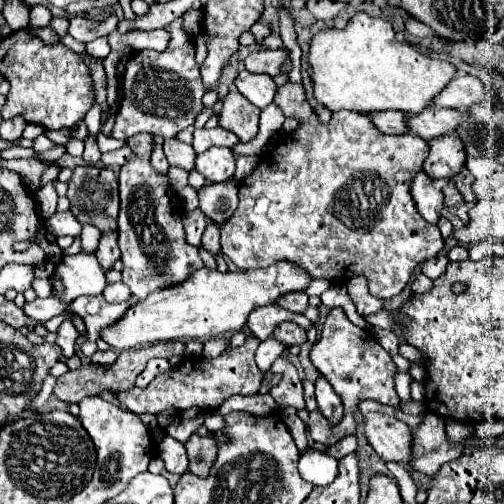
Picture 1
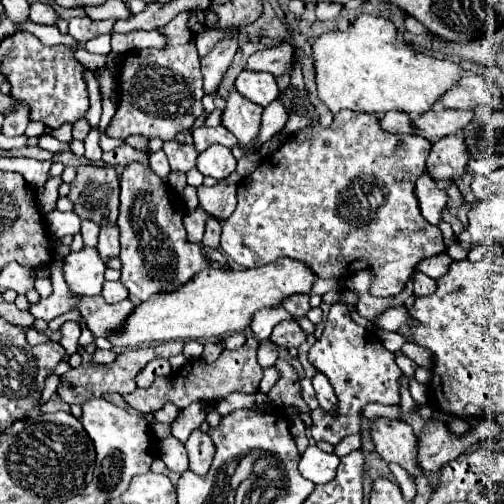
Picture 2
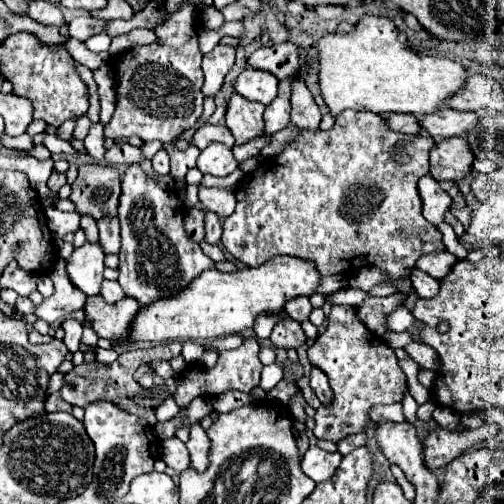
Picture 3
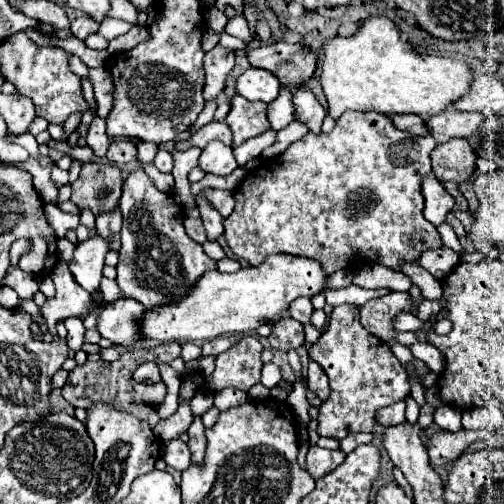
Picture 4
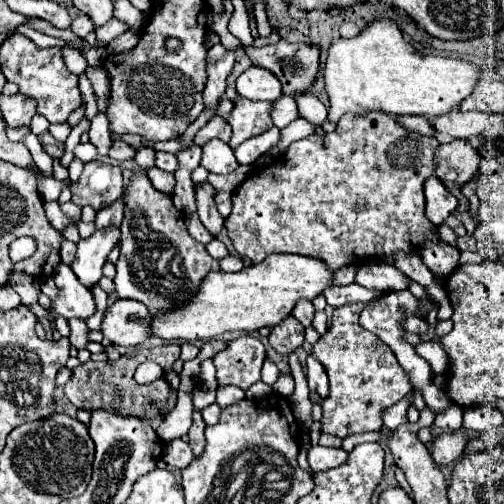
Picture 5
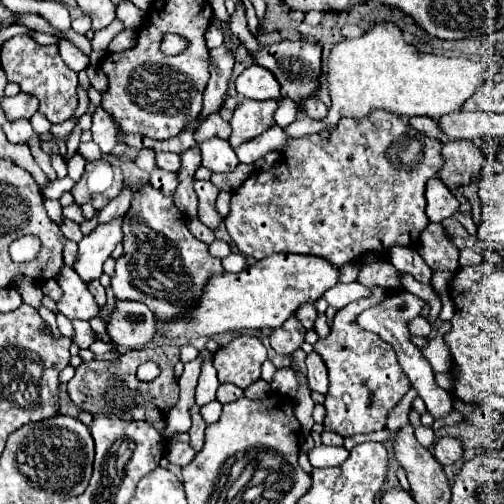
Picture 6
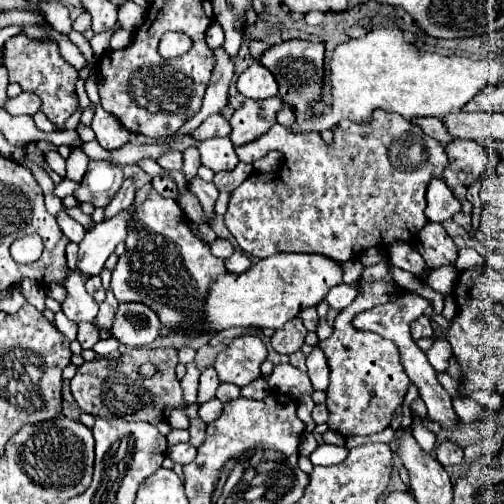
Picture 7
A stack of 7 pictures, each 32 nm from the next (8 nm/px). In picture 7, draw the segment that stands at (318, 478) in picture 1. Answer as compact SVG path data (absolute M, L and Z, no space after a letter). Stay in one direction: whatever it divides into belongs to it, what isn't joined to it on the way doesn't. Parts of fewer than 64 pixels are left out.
M320 444L312 454L310 462L314 466L334 466L344 462L348 456L348 448L344 446L332 446L332 444Z

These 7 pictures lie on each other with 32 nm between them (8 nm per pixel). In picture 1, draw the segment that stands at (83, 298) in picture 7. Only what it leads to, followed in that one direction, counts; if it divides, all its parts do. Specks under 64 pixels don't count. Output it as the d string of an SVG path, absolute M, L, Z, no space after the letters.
M56 296L52 298L36 298L32 302L24 302L24 314L34 318L36 322L46 322L58 314L64 314L68 310L66 304L60 304L60 300L56 300Z

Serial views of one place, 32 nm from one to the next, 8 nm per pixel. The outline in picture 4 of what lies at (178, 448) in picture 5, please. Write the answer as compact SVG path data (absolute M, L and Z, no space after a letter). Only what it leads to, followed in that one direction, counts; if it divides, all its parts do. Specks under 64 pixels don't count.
M168 440L164 442L164 448L162 448L162 460L172 466L174 470L182 472L190 466L190 452L188 452L188 446L182 442L182 440Z

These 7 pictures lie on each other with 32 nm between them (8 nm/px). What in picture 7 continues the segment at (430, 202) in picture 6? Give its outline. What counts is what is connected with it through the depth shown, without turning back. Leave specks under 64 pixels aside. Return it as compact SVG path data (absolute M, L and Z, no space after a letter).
M432 178L426 190L426 216L430 222L444 222L460 212L460 202L454 198L452 190L440 178Z

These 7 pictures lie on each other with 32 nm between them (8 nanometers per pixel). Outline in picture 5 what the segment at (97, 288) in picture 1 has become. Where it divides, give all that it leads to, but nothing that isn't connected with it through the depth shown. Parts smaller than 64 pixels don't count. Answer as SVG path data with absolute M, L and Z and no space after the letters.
M108 228L104 232L96 230L90 238L78 242L76 258L70 264L70 268L88 290L100 282L104 260L108 252L118 244L118 240L120 240L120 230Z

